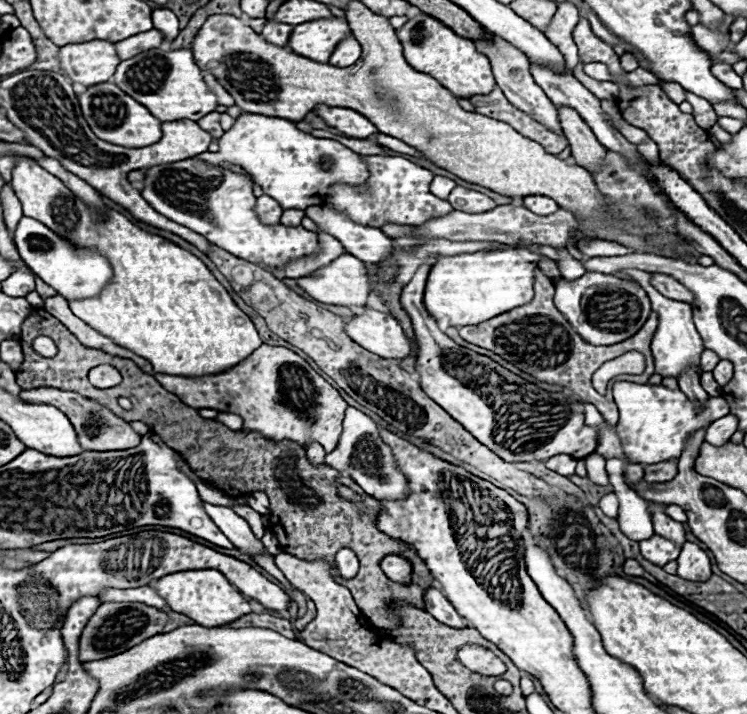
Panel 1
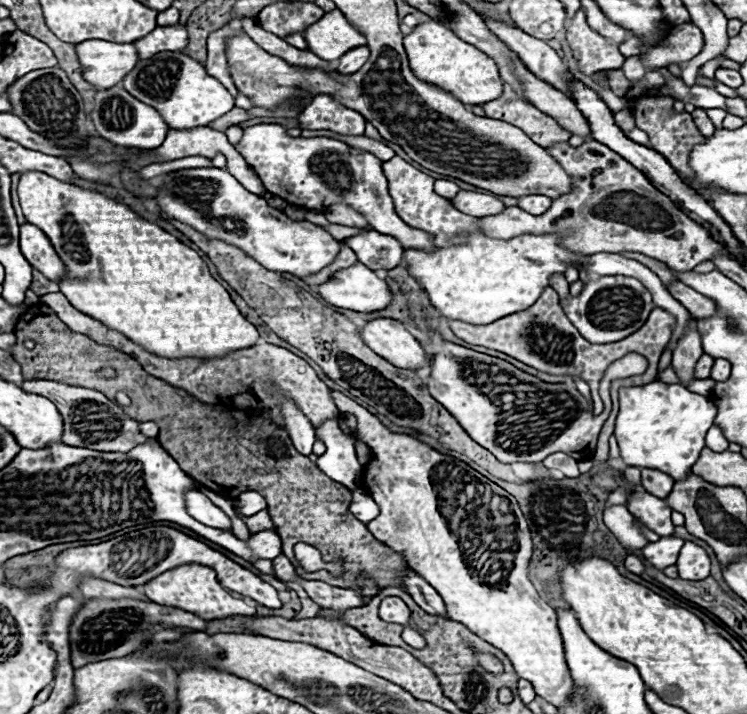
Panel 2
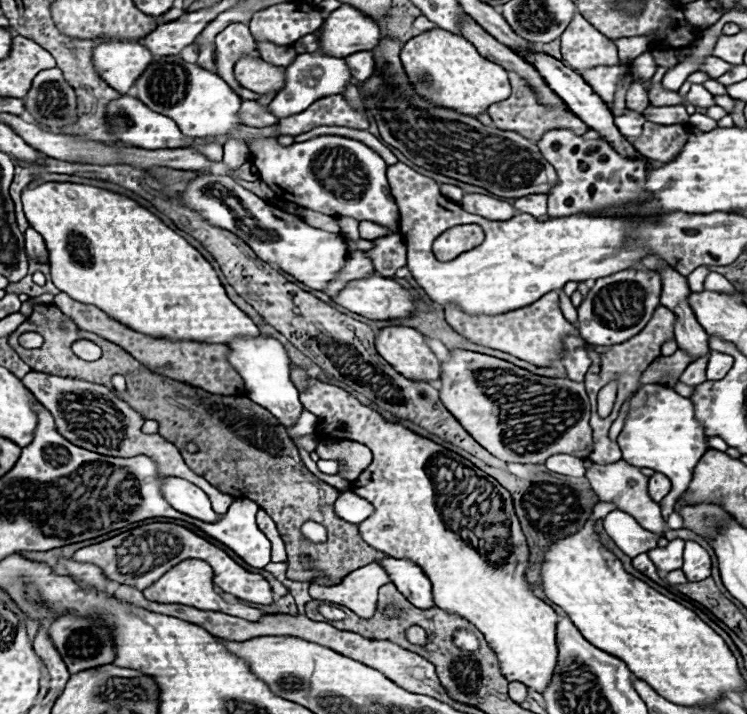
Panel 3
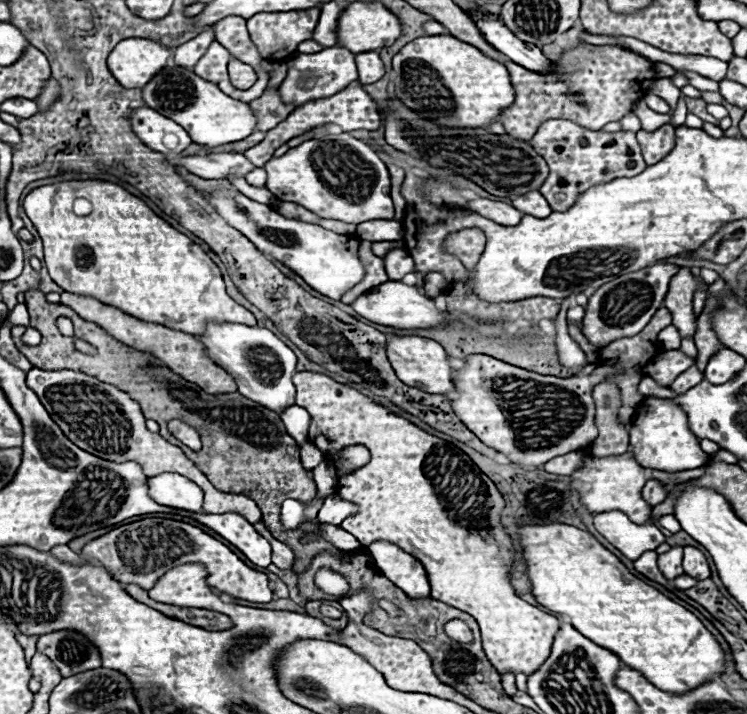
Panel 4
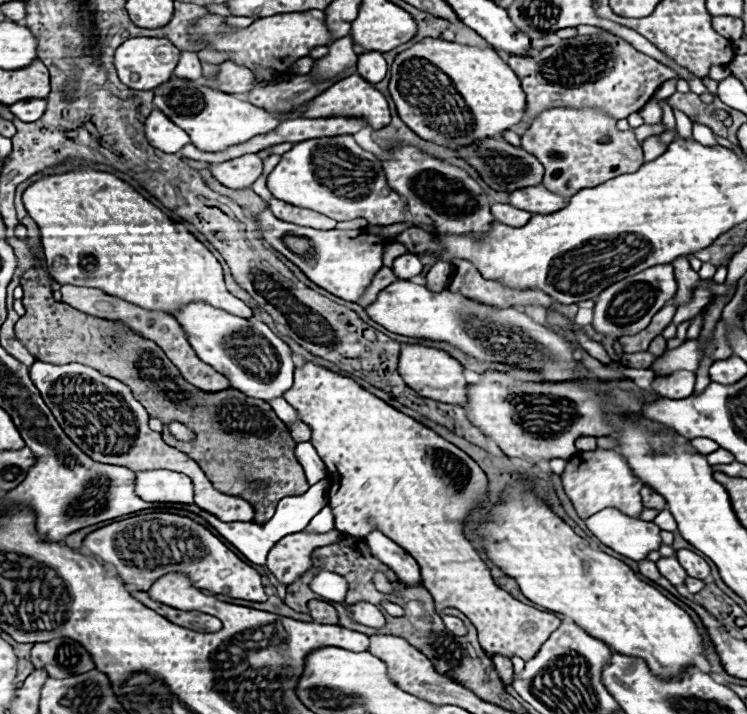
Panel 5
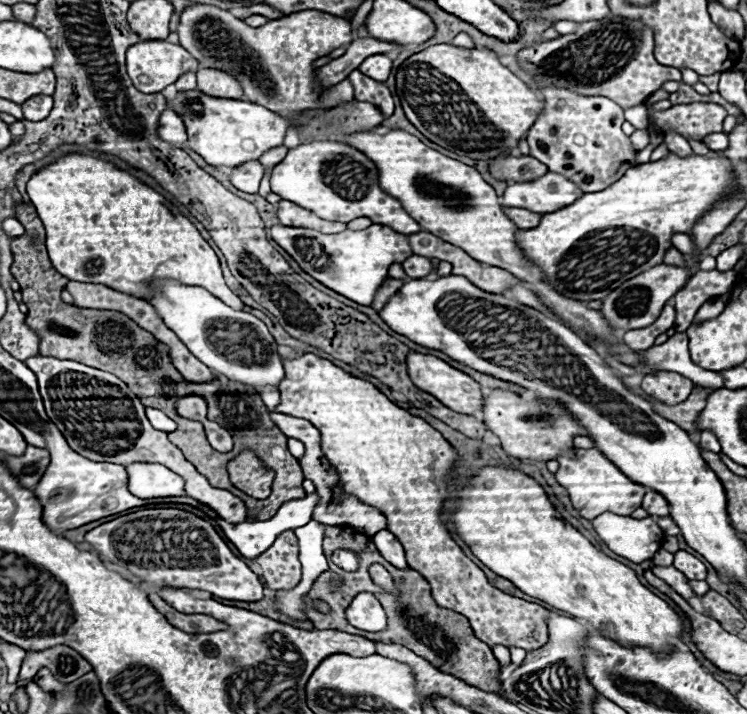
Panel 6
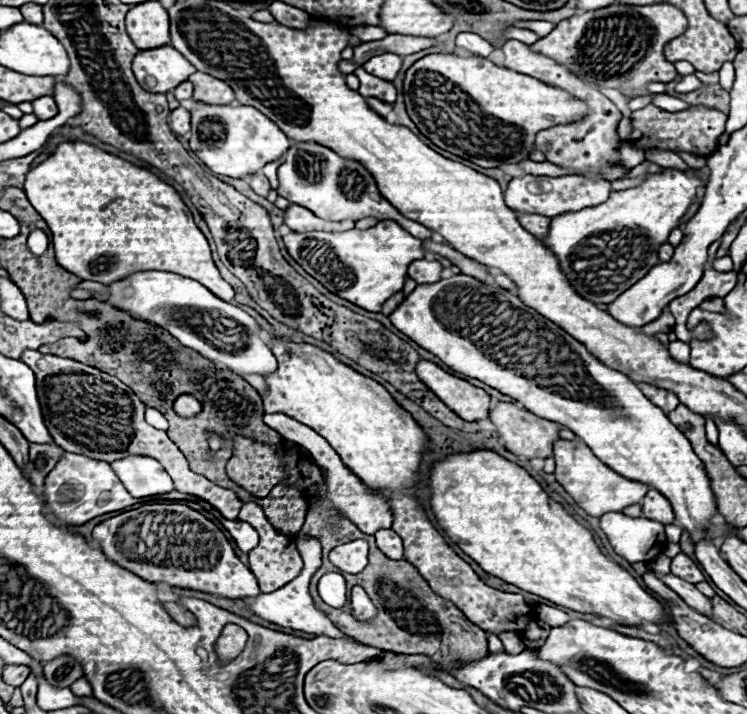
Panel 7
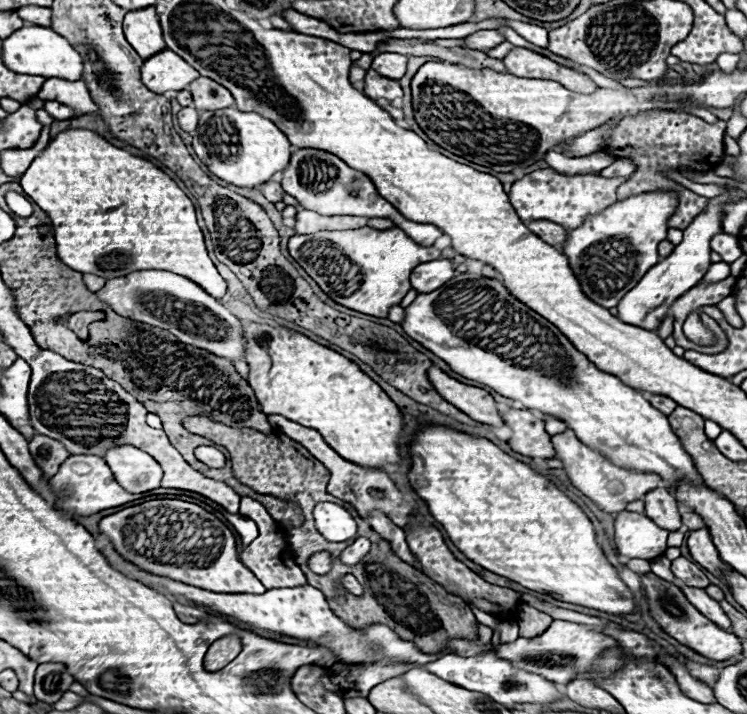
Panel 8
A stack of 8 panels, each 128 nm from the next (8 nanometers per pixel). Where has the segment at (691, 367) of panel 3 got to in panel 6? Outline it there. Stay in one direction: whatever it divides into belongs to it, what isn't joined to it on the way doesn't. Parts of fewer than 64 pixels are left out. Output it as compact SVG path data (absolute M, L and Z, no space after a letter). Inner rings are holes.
M666 370L646 374L640 386L646 394L654 396L656 400L664 404L680 404L682 400L686 400L686 396L690 396L694 388L694 384L682 374L666 372Z

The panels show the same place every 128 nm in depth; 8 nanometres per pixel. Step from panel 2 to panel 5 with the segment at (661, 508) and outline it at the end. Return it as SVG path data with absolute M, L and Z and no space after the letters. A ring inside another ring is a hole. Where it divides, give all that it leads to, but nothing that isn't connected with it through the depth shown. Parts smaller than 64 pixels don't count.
M614 450L576 452L566 464L562 484L580 518L588 518L604 508L618 508L622 510L622 514L638 518L644 508L640 500L640 488L644 486L644 482L634 476L626 458Z

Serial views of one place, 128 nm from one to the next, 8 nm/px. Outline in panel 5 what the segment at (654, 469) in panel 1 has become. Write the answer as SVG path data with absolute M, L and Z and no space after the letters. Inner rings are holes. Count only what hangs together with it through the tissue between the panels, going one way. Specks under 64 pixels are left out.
M644 486L640 490L640 494L642 494L642 502L644 502L646 508L656 508L656 510L664 510L666 508L666 500L658 492L654 492L650 486Z

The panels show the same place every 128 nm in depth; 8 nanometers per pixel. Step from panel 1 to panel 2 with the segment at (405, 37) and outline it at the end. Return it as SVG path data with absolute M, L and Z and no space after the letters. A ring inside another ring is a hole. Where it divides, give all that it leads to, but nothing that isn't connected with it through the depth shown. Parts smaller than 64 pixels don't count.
M428 20L418 24L408 36L404 36L404 48L410 60L410 68L420 80L454 94L462 104L486 104L502 94L502 80L494 60L484 56L484 52L472 44L460 40L440 22Z

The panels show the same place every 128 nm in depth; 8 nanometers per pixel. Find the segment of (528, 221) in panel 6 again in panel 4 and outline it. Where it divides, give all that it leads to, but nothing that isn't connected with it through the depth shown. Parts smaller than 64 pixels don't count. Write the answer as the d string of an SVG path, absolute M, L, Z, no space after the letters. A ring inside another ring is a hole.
M476 198L470 202L470 208L490 220L494 220L496 224L502 226L514 226L522 220L522 212L518 212L512 204L506 202L496 202L496 200L488 200L488 198Z

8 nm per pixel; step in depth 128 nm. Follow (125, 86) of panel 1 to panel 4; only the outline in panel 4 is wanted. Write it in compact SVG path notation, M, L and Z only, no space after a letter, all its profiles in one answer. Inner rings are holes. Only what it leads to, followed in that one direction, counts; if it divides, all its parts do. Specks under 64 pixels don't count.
M182 66L162 68L162 72L158 72L142 88L142 98L148 108L180 124L190 134L192 142L200 146L214 148L214 146L238 142L256 130L256 116L252 114L248 104L230 98L218 88L218 84L204 80L196 76L192 70L182 68Z

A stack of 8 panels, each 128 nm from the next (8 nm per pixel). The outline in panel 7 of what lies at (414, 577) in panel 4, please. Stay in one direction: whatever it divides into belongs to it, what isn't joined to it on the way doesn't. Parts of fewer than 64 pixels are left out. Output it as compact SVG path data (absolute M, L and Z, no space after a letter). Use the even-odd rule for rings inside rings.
M380 528L376 534L378 548L390 558L390 560L402 560L402 538L392 528Z

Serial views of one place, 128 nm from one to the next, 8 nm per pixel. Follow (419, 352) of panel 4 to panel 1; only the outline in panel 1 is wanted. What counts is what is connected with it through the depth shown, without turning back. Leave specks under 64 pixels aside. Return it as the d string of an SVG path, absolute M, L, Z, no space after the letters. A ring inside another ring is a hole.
M368 308L364 314L346 322L344 330L356 344L382 358L402 360L410 354L410 342L404 330L388 312Z

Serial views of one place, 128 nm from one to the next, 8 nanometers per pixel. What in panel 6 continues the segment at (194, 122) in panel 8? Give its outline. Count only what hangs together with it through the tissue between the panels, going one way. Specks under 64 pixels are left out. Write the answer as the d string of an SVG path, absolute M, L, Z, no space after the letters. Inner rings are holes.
M166 110L162 112L158 120L158 136L160 140L166 140L168 144L174 144L176 148L182 148L186 142L186 128L184 122L178 118L176 112Z

